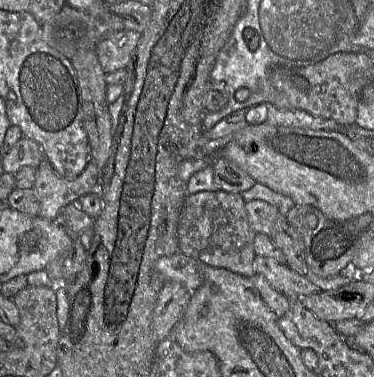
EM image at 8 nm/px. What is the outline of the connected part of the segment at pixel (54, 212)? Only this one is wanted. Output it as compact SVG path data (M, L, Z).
M48 159L39 164L32 189L39 200L39 216L49 220L59 219L62 209L69 203L93 191L99 192L101 173L93 159L89 159L85 170L75 179L66 180L58 176Z

